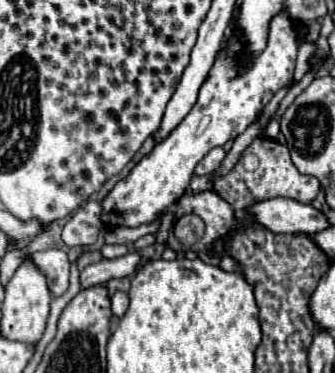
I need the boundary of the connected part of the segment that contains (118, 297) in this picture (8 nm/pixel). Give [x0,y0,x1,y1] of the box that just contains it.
[112,292,128,318]

